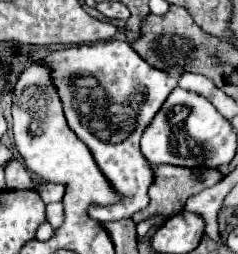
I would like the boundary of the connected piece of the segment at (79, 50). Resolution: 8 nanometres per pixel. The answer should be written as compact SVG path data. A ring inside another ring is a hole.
M122 40L60 48L50 52L44 62L52 68L52 80L62 98L68 126L90 148L104 176L124 196L120 204L108 208L92 206L90 216L100 222L130 218L148 206L148 188L154 182L152 166L140 152L142 132L154 120L166 96L178 86L178 78L144 62Z

